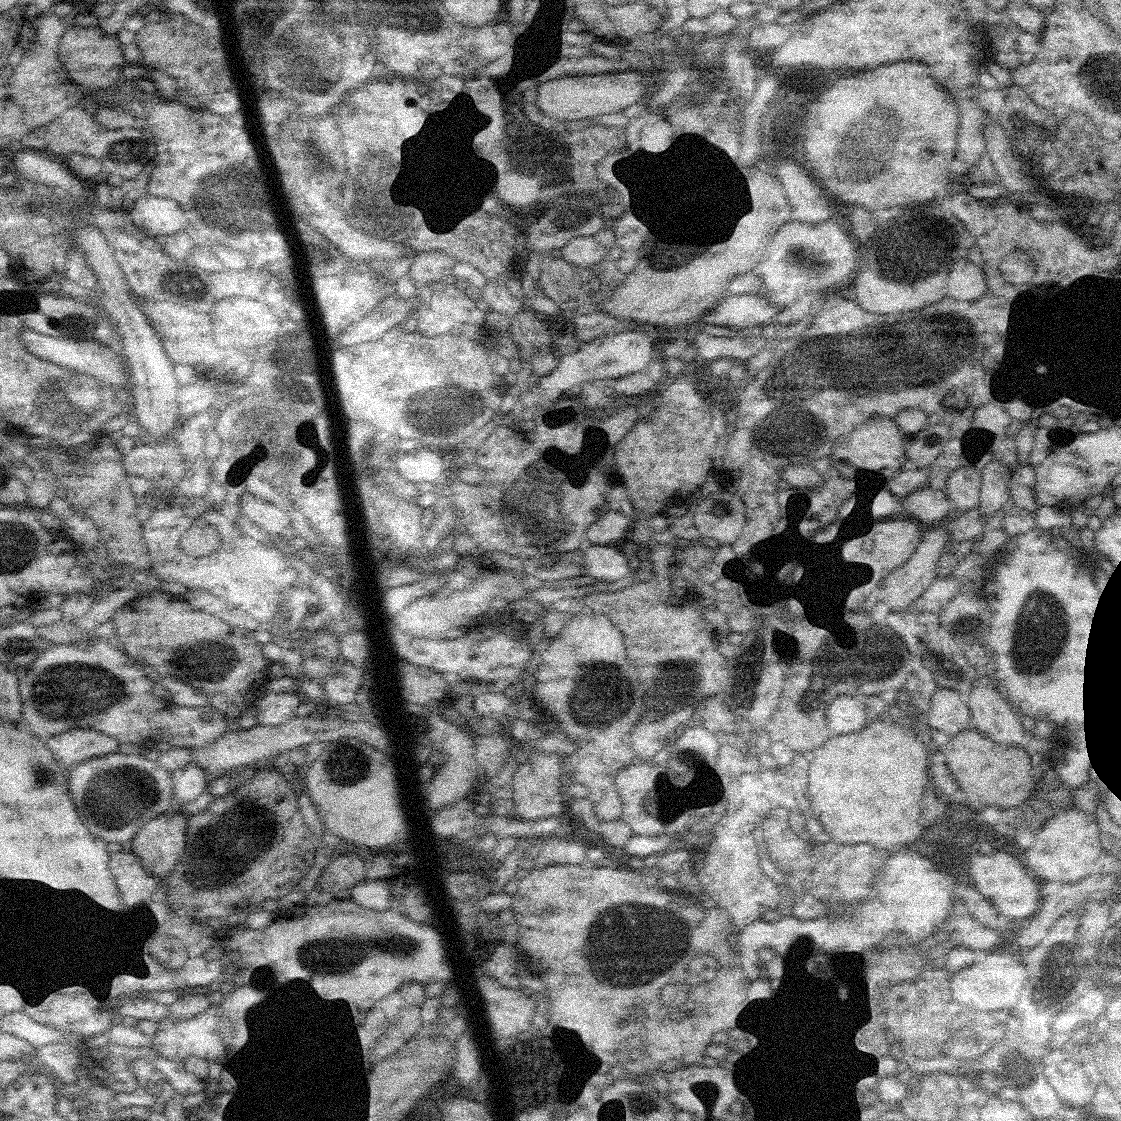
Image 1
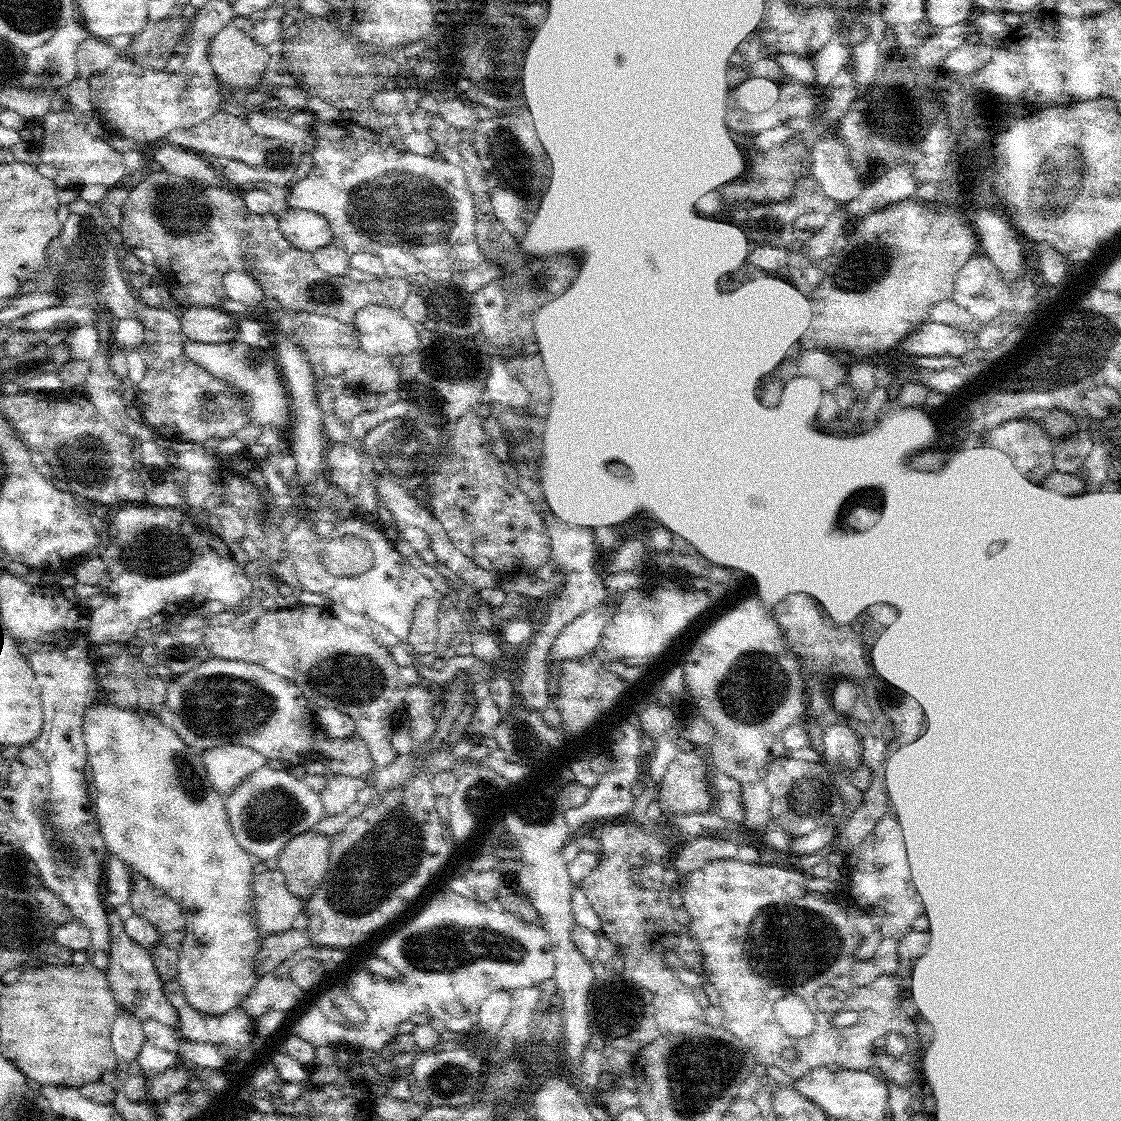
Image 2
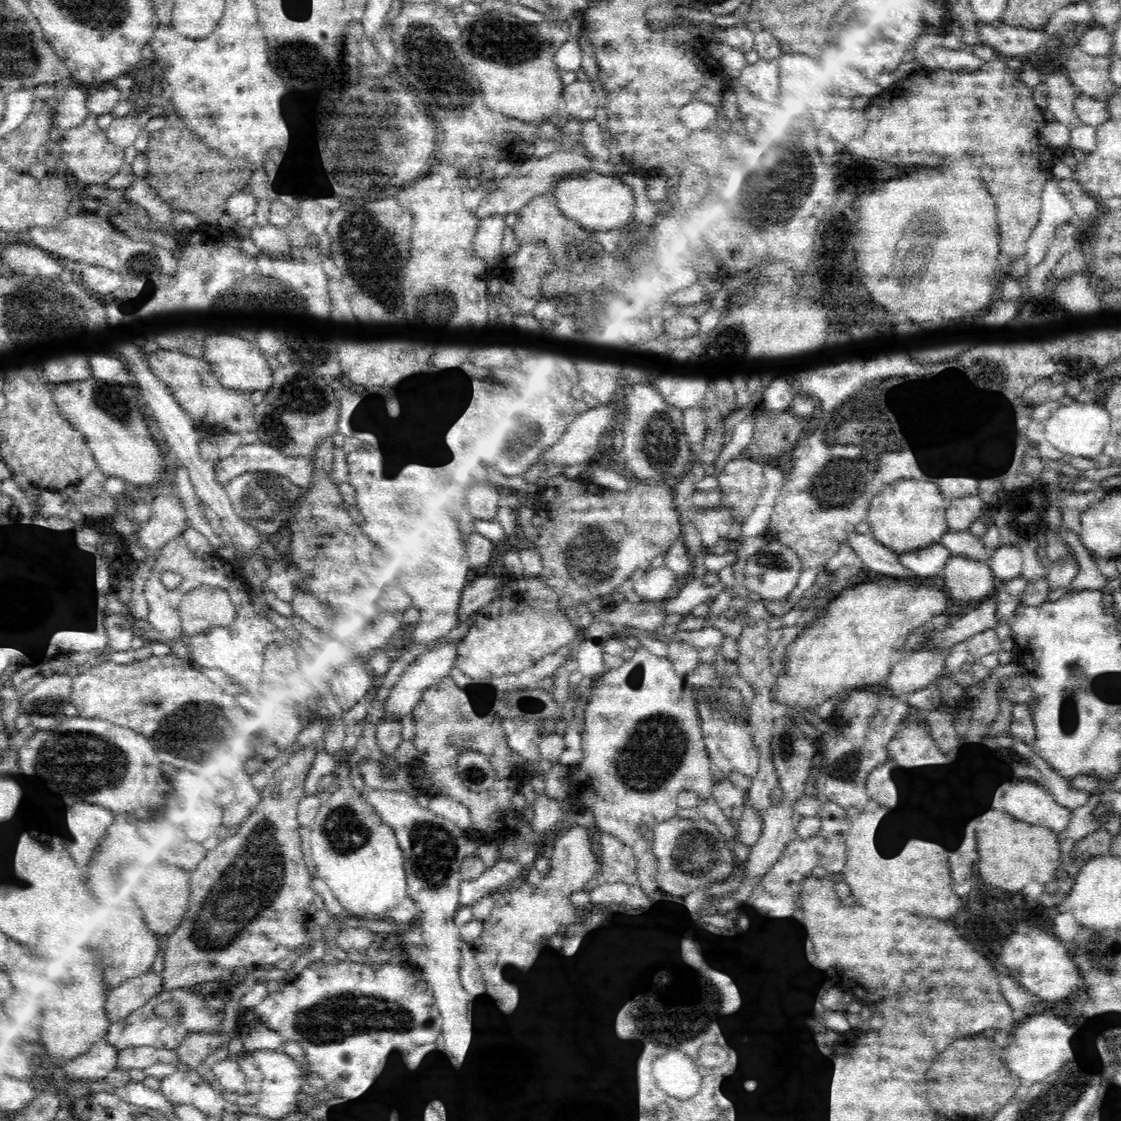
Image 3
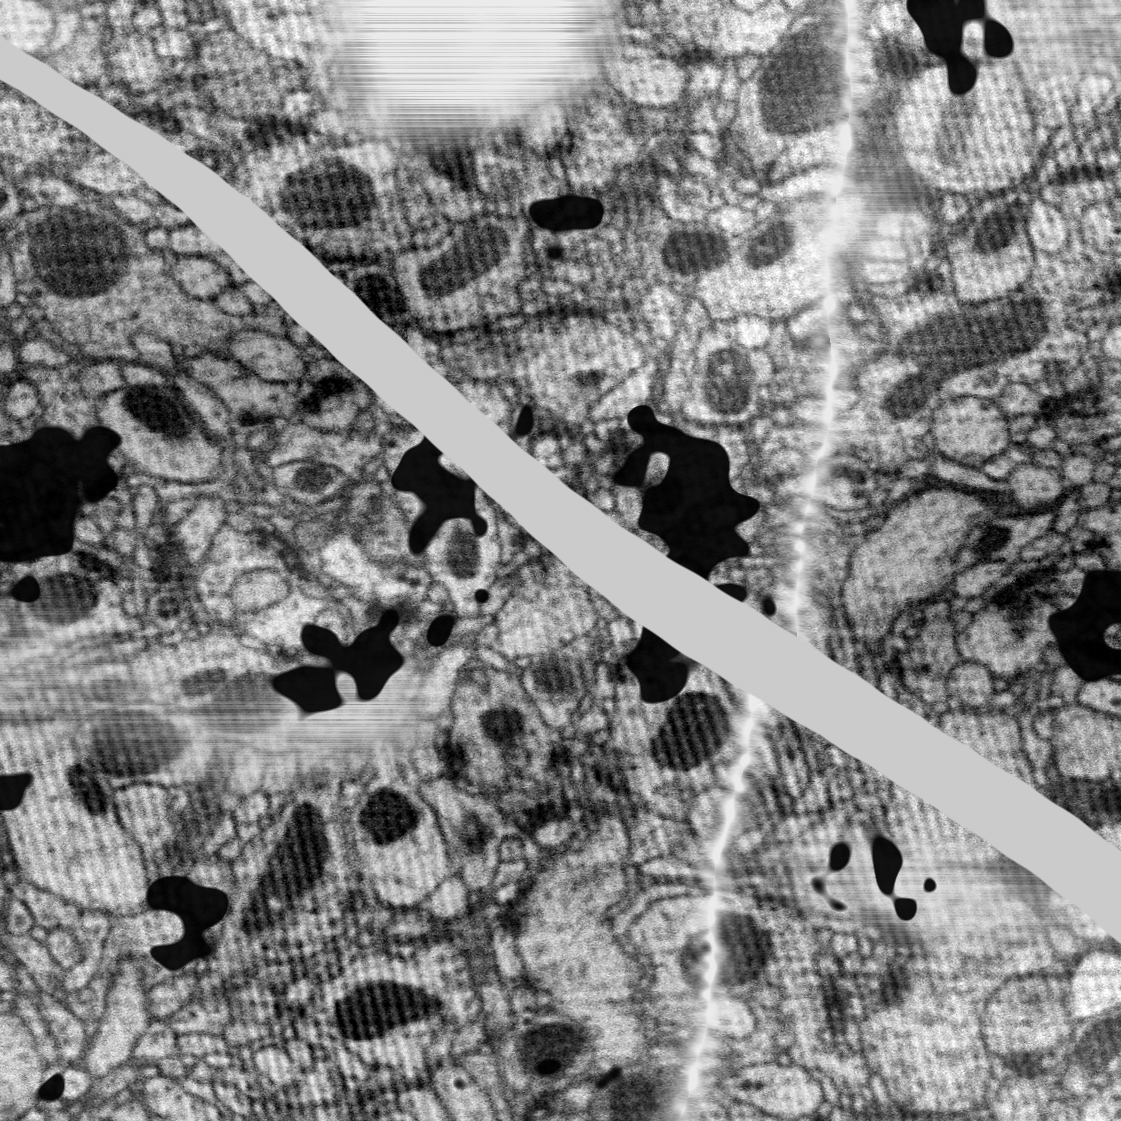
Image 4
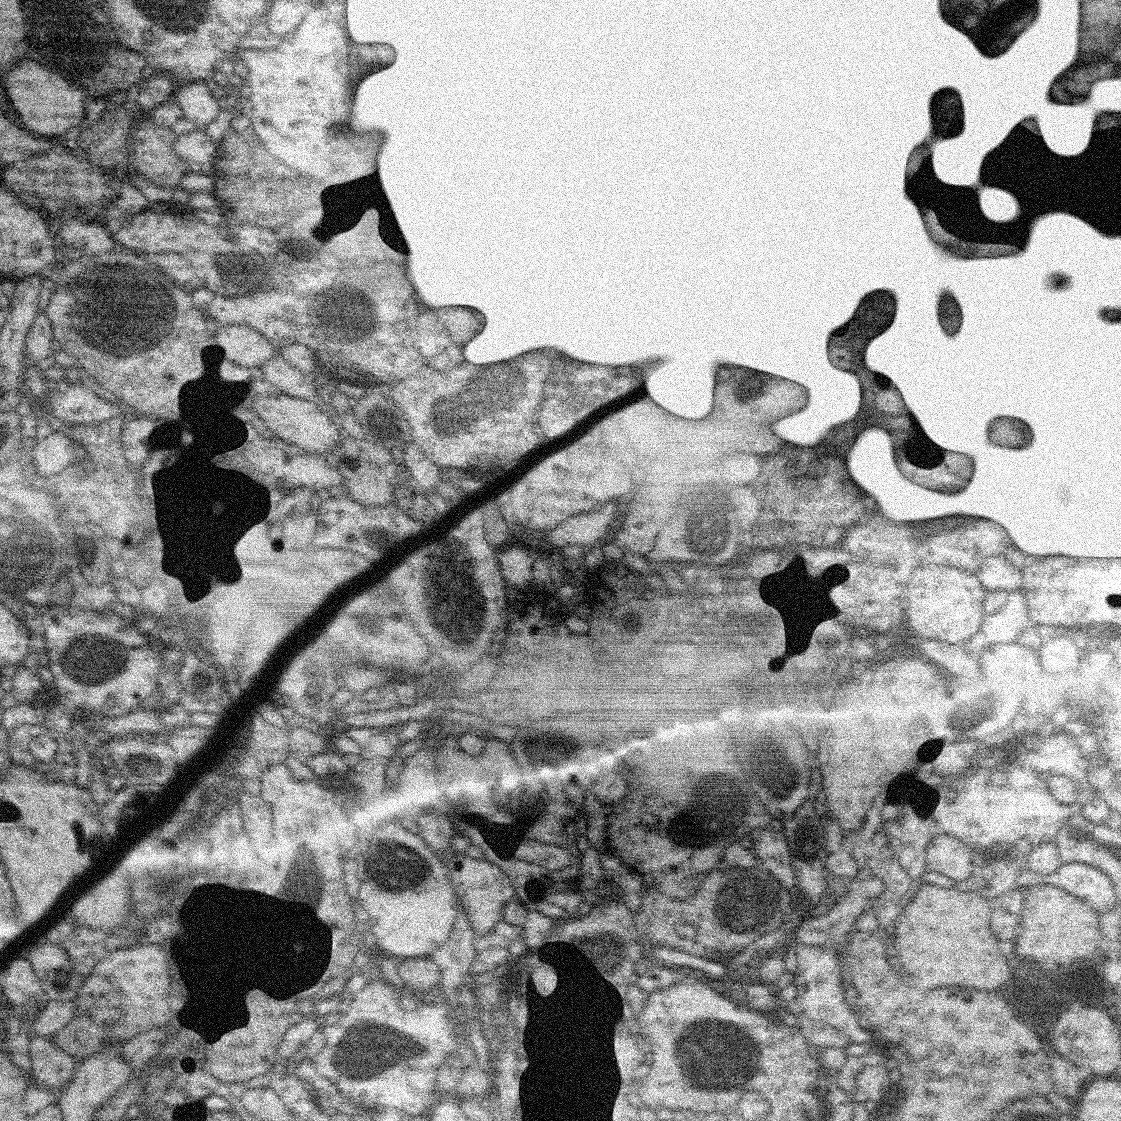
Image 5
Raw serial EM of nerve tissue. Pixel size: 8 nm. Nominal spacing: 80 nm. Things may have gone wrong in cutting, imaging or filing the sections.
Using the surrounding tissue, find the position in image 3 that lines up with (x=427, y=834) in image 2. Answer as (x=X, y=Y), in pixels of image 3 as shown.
(x=287, y=866)

